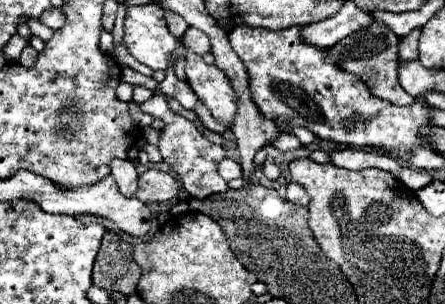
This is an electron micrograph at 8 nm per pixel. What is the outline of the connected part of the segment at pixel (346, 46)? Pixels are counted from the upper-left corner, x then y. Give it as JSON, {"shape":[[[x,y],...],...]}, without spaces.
{"shape":[[[375,22],[373,26],[369,26],[367,30],[359,30],[347,38],[343,38],[341,42],[337,42],[331,48],[331,54],[335,54],[335,60],[339,62],[339,66],[343,66],[347,72],[353,72],[357,76],[363,78],[363,82],[367,82],[367,86],[371,88],[371,92],[377,98],[389,100],[397,106],[405,106],[411,102],[423,102],[419,98],[409,96],[401,84],[399,84],[399,58],[397,58],[397,46],[399,46],[399,38],[383,24],[383,22]]]}

